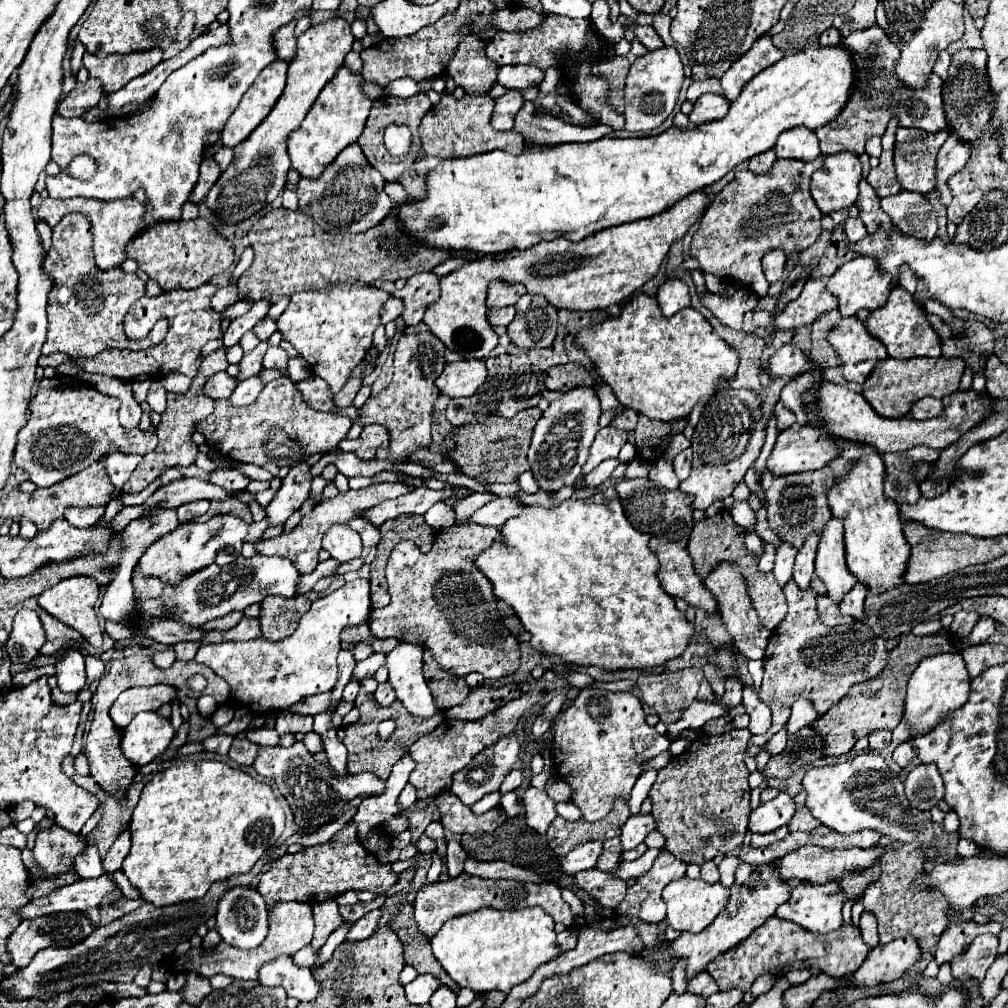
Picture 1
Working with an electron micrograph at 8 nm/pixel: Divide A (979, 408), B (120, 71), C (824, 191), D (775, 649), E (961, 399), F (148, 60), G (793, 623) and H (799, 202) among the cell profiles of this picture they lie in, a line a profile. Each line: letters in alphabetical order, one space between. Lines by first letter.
A E
B F
C
D G
H

